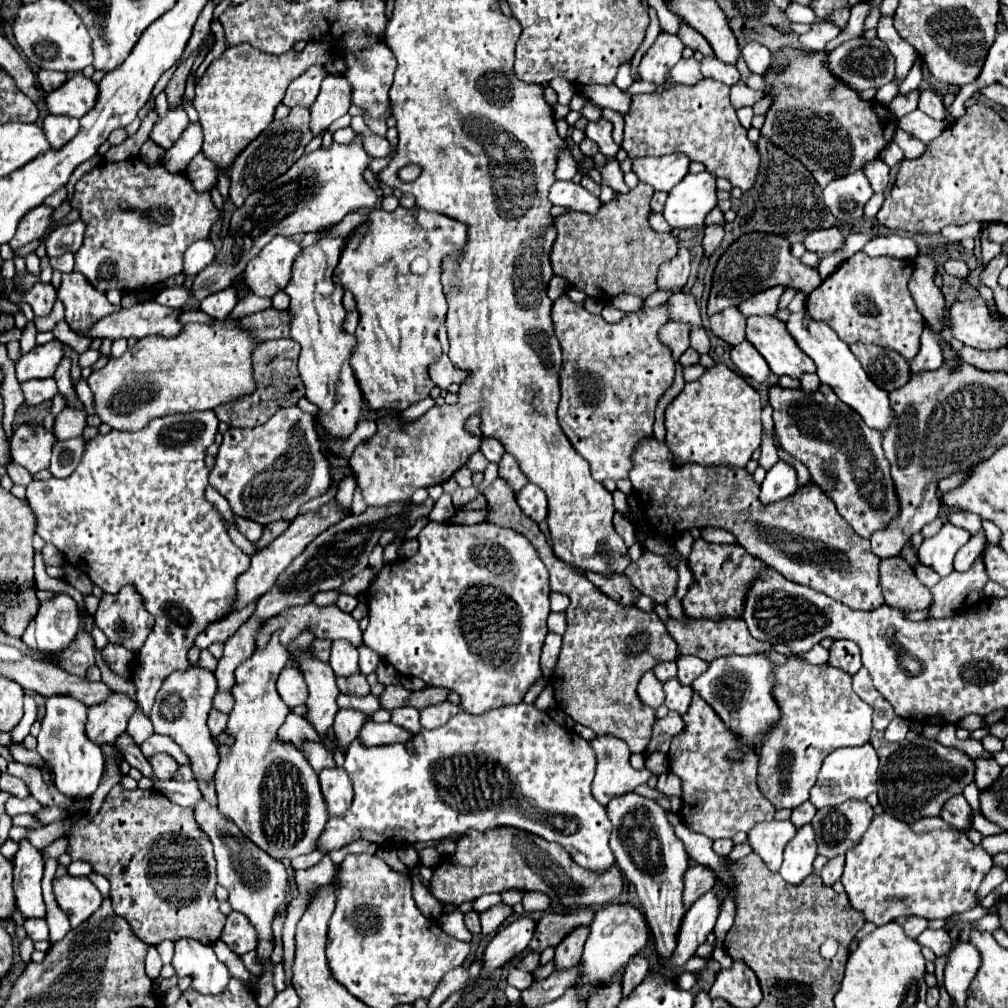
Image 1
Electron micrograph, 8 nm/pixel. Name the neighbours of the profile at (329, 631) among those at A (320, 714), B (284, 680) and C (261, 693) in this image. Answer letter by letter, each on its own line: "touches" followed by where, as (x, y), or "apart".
A: touches (301, 632)
B: apart
C: touches (269, 638)

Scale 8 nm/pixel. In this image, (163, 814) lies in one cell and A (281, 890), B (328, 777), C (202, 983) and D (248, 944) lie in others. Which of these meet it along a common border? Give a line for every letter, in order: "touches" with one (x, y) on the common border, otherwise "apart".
A: touches (210, 841)
B: apart
C: touches (194, 939)
D: touches (223, 927)

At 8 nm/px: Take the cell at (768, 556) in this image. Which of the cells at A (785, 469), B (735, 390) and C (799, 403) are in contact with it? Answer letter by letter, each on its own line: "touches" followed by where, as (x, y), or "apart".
A: touches (773, 501)
B: touches (696, 462)
C: touches (837, 511)

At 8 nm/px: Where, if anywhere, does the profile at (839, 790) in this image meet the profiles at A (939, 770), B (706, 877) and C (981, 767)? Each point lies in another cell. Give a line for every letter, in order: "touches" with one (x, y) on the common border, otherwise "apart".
A: touches (878, 764)
B: apart
C: apart

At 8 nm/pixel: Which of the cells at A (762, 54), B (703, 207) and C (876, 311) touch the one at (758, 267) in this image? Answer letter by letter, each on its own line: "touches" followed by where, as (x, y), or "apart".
A: apart
B: apart
C: touches (815, 287)

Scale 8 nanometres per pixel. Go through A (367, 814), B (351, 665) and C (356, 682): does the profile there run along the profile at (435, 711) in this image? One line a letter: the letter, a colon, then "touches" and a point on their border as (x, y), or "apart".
A: touches (442, 724)
B: apart
C: apart

